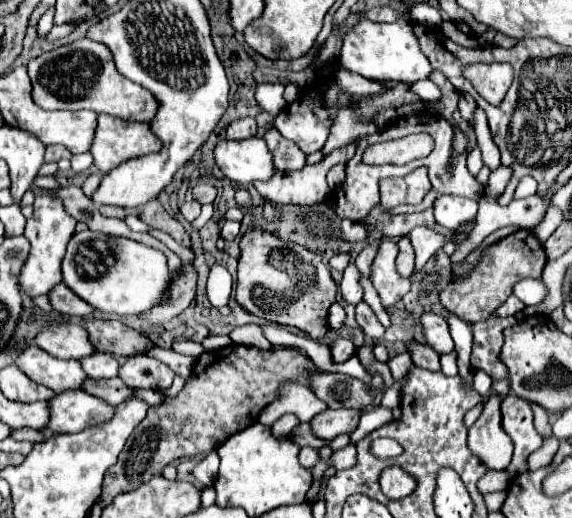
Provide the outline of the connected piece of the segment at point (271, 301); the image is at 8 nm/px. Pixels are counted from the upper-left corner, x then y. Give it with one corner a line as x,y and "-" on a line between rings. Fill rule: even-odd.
252,230
240,240
236,302
266,322
298,328
318,342
328,332
326,316
328,308
336,302
336,284
316,252

